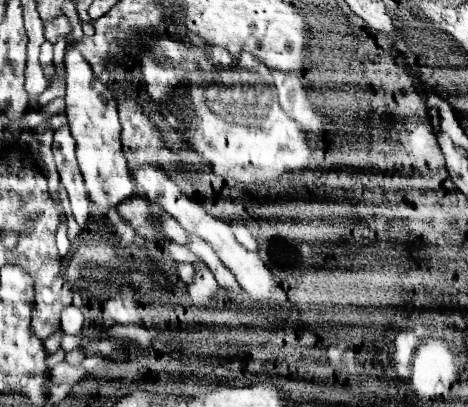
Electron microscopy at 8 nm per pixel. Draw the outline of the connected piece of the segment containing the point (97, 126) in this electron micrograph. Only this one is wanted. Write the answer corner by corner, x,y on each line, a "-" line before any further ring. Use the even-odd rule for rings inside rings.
74,48
66,50
66,82
66,118
76,140
78,166
84,176
88,198
96,204
98,218
106,218
112,208
118,208
120,202
130,200
136,194
128,162
122,152
116,96
94,76
90,64
82,58
82,54
76,54

